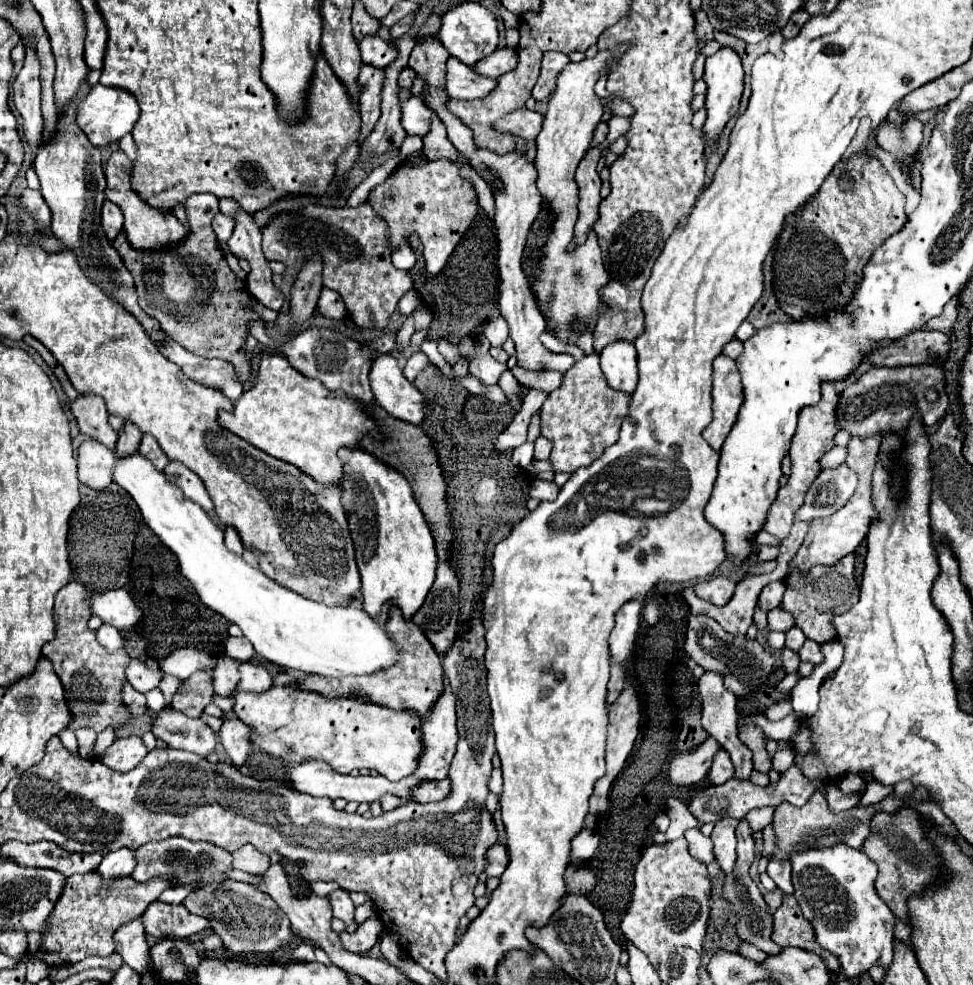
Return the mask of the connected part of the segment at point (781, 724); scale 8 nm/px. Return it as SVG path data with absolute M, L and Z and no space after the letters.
M754 714L754 716L742 716L742 724L748 722L758 722L758 726L762 728L762 732L772 738L772 740L788 740L792 738L792 734L796 734L796 726L798 726L798 716L788 716L784 720L778 722L770 722L764 714Z

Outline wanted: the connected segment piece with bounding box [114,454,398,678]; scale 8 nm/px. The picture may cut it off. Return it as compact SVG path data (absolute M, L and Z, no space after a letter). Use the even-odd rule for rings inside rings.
M132 454L128 458L116 460L114 482L118 482L134 498L134 502L138 504L138 508L144 516L144 522L162 540L162 544L176 556L180 574L192 584L192 588L196 590L200 600L210 610L214 610L214 612L222 614L226 620L238 624L240 630L244 632L244 636L252 642L254 650L262 658L266 658L278 666L286 666L286 668L300 670L306 674L332 676L332 678L342 678L348 674L370 674L384 666L392 666L392 662L396 662L396 658L398 658L396 648L392 648L392 642L386 638L382 628L372 618L368 618L368 614L364 610L356 610L354 606L340 606L340 604L326 606L326 604L308 600L308 598L280 586L278 582L270 580L266 574L262 574L262 570L248 566L242 560L242 556L230 552L224 546L222 528L200 506L196 506L194 502L184 498L182 490L178 486L174 486L172 482L168 482L164 478L164 474L158 472L152 466L152 462L148 462L144 456Z

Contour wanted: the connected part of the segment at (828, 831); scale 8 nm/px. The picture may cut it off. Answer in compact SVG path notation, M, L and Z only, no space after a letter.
M812 794L812 798L802 806L802 808L796 808L796 806L790 806L788 802L784 802L784 804L780 804L778 806L778 810L774 812L774 830L776 830L776 838L778 838L778 848L780 850L784 850L784 852L792 852L792 848L796 848L796 846L834 846L834 844L838 844L838 842L848 842L850 846L854 846L854 848L860 848L862 846L862 842L864 842L864 838L868 836L868 832L870 832L870 818L872 818L872 814L876 812L876 810L886 810L886 812L896 812L898 808L902 808L904 804L910 804L910 802L904 802L904 800L900 800L900 798L896 798L896 796L886 796L880 804L876 804L876 806L868 806L868 808L860 808L860 810L848 810L846 814L832 814L830 810L828 810L828 806L826 806L826 798L822 796L822 794Z

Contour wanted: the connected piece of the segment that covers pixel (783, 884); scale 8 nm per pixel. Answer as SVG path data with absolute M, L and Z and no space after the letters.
M770 858L770 862L768 862L768 874L770 874L770 878L776 882L776 886L778 886L784 894L792 892L790 862L788 862L788 860L786 860L786 862L778 862L778 860Z

